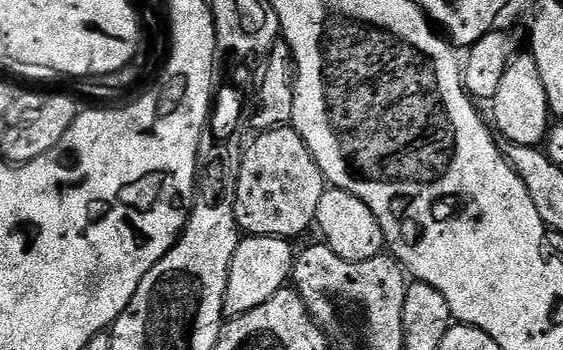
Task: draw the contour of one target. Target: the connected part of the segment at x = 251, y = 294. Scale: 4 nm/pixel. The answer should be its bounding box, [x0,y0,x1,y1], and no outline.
[222,235,296,320]

